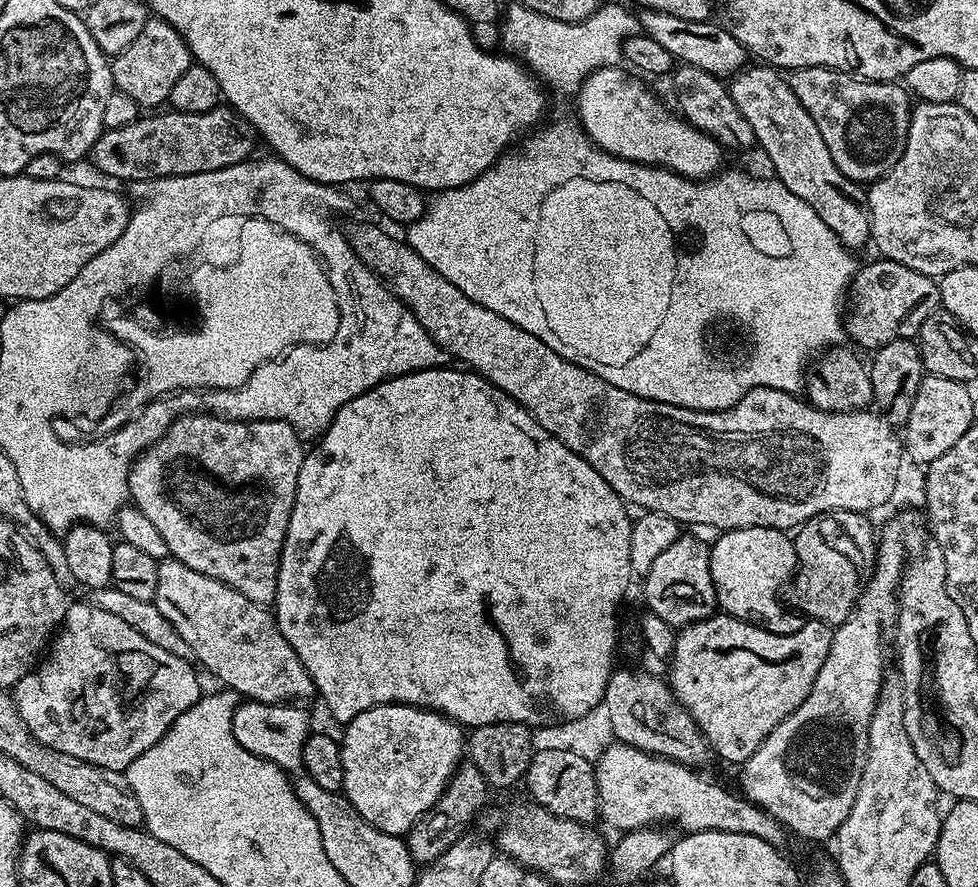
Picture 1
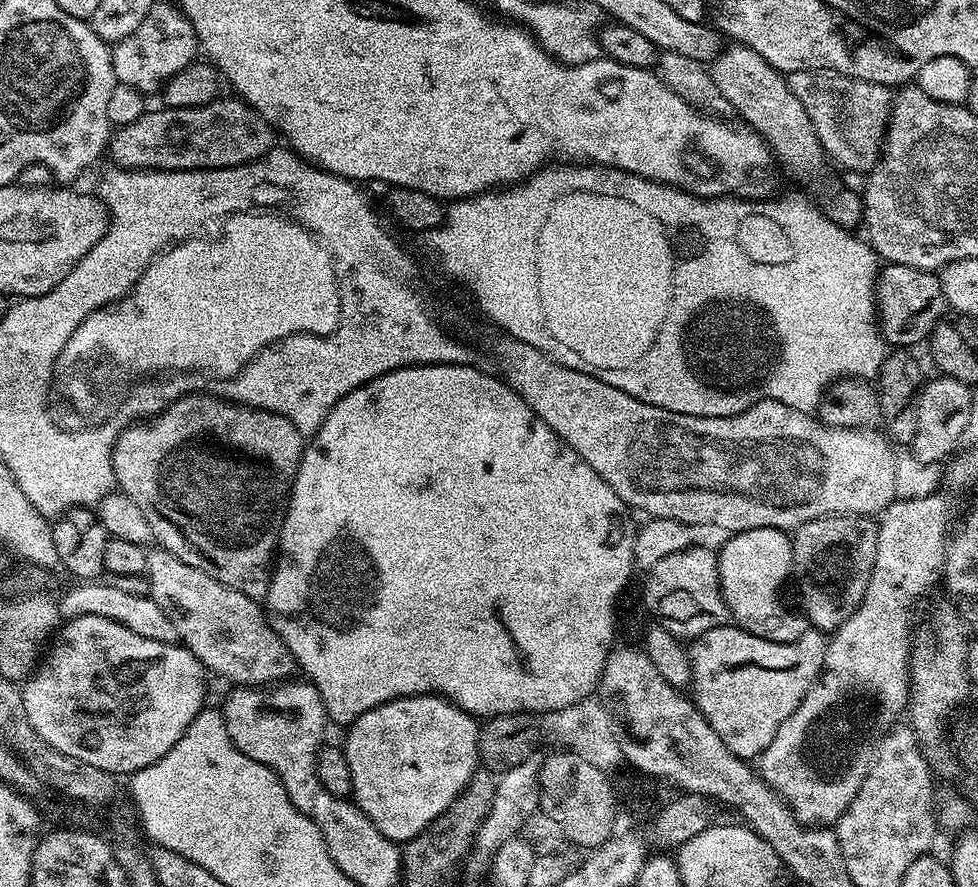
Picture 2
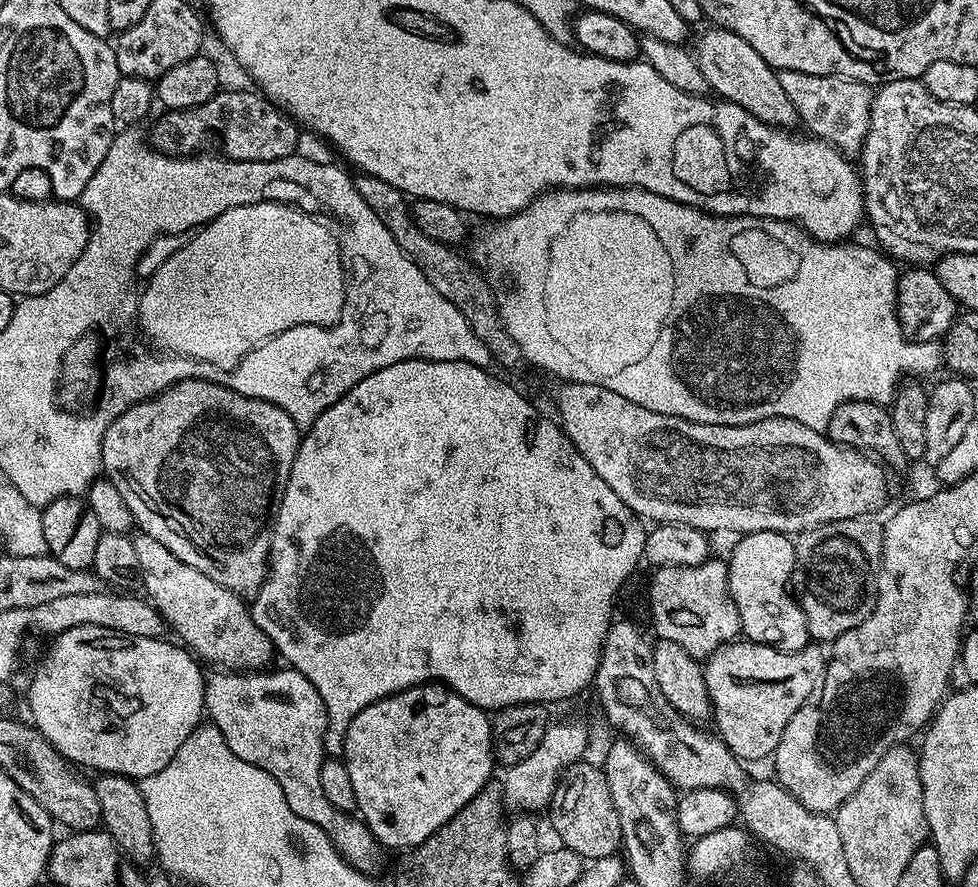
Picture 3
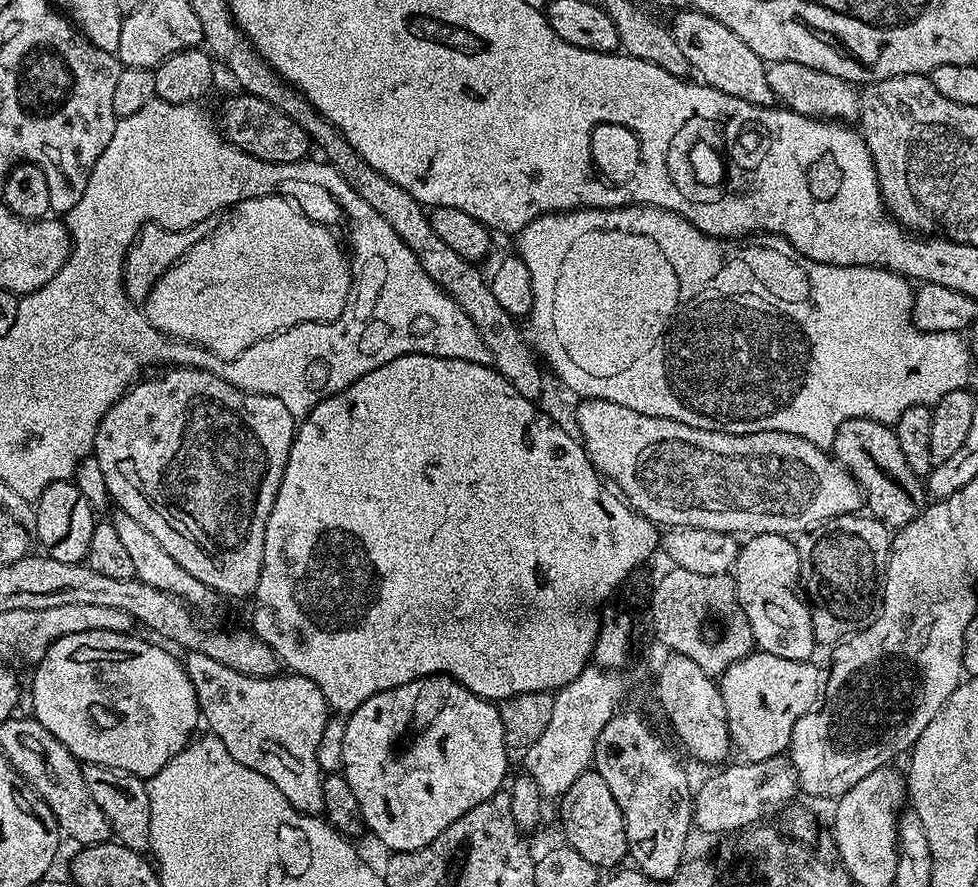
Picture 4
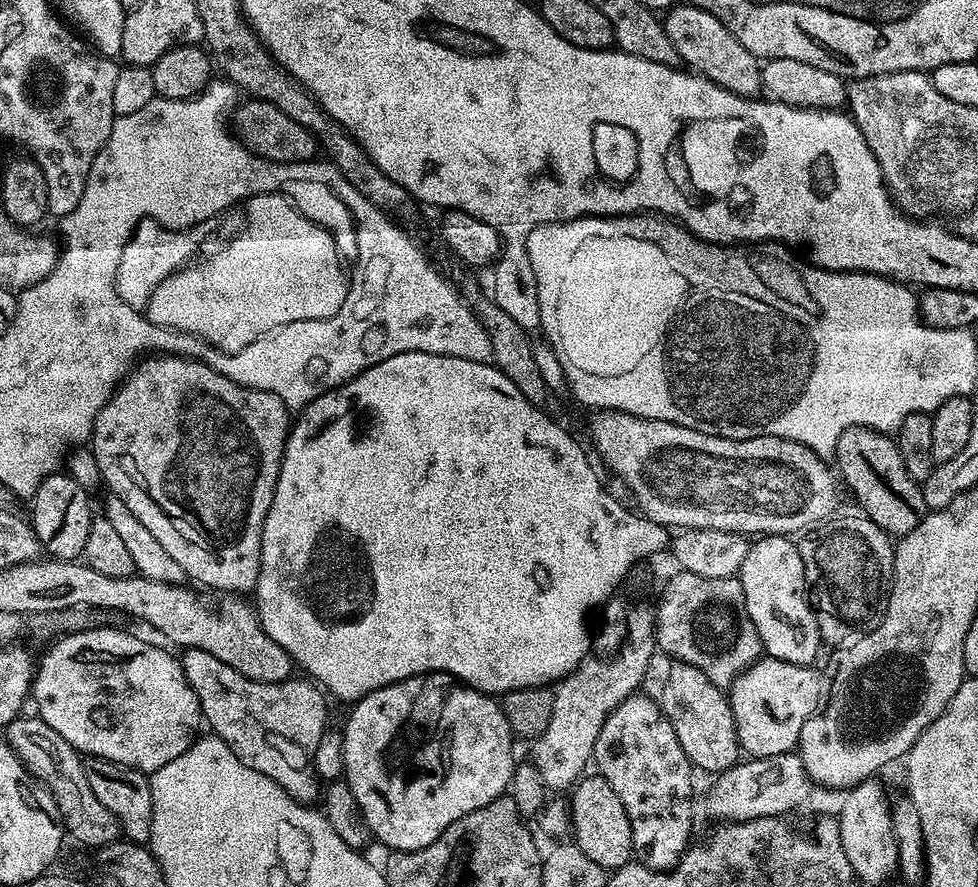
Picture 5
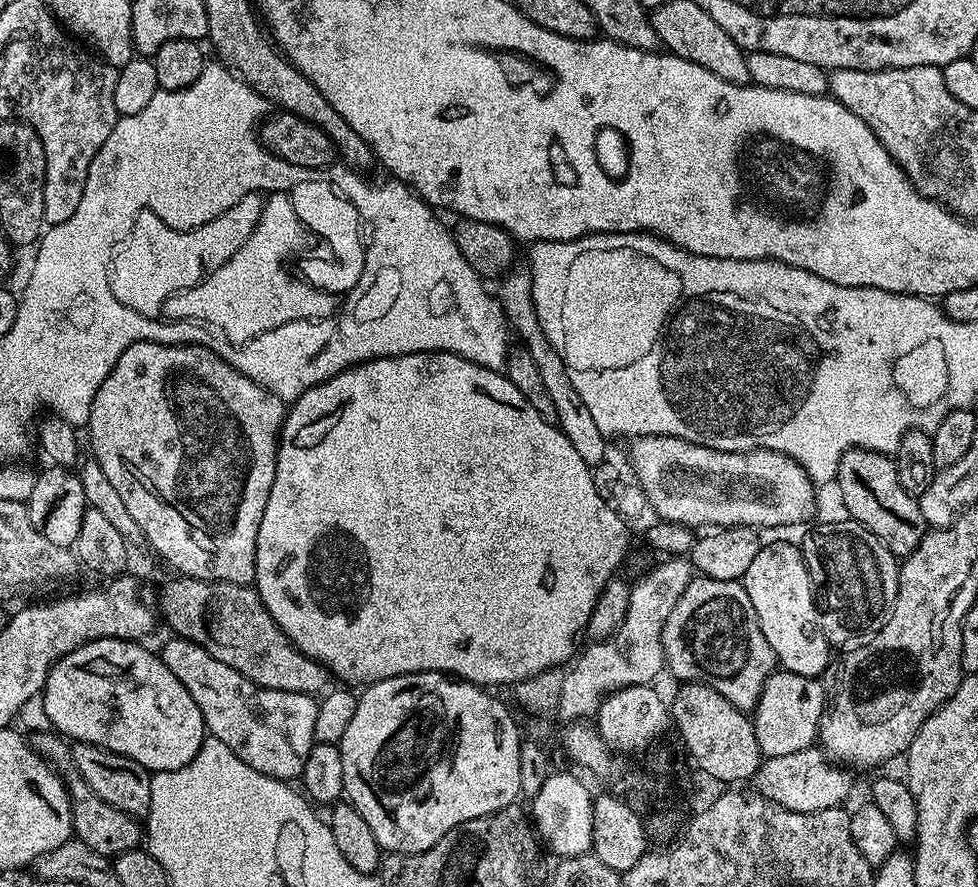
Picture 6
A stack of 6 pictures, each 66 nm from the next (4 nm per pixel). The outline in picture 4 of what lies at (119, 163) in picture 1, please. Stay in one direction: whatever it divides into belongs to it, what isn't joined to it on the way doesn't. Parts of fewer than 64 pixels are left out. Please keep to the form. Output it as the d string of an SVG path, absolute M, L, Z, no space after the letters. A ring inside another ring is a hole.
M239 94L232 96L224 104L224 109L218 116L218 128L224 139L228 140L235 148L249 152L254 158L265 160L268 164L299 164L310 149L307 132L294 118L286 118L282 110L270 106L257 96Z

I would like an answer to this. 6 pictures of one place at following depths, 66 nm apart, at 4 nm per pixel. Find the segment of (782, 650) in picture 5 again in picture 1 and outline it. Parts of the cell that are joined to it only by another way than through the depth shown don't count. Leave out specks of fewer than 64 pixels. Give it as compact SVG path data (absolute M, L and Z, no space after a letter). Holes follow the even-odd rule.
M729 528L727 530L721 531L720 536L716 541L711 541L710 544L710 578L714 582L714 590L716 591L716 603L718 605L719 611L725 616L733 616L738 618L742 622L750 622L751 624L756 624L759 628L771 628L773 630L787 630L790 632L797 632L800 629L802 623L801 617L797 615L795 611L787 612L786 609L780 605L780 587L784 583L791 581L793 579L794 573L798 567L796 562L796 545L794 543L793 537L789 535L787 531L778 528Z

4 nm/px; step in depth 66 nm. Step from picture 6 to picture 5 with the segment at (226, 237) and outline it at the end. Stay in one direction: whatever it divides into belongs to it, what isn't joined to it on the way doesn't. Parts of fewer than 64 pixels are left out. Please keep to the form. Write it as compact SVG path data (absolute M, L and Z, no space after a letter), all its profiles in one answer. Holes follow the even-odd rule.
M141 220L132 231L132 237L122 250L118 270L116 271L116 292L131 308L147 309L154 290L162 281L181 271L189 263L192 251L207 238L214 227L213 221L207 220L194 228L177 230L163 228L156 220Z

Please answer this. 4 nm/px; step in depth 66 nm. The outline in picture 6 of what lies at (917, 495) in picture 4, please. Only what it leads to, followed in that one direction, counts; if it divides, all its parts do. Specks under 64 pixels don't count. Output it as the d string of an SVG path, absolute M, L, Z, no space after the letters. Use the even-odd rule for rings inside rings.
M852 448L840 459L835 483L840 484L840 500L851 519L873 532L898 558L910 555L924 537L926 525L920 501L898 482L895 459L868 448Z

